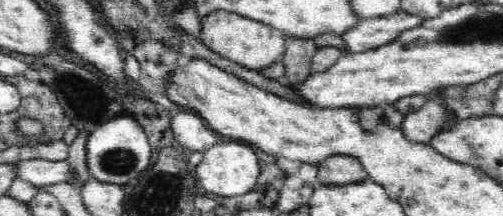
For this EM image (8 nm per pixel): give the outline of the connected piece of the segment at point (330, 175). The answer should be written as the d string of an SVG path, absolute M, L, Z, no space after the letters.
M335 154L333 157L325 158L319 164L318 176L321 184L339 184L345 186L348 182L365 180L368 173L357 158L347 154Z

